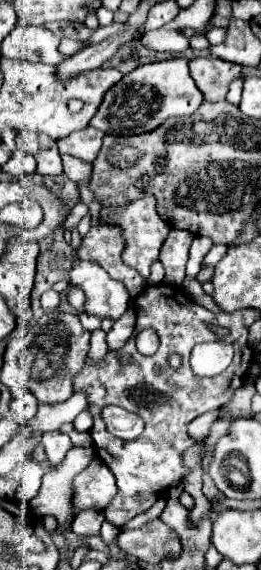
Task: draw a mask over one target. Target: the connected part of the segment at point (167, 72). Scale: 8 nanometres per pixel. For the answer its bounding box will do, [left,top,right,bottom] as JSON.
[90,59,204,135]

